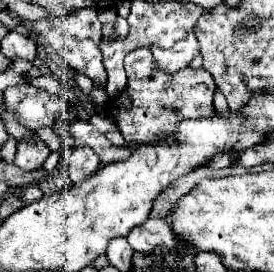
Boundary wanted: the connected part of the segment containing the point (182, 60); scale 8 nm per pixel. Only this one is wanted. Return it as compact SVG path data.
M190 31L186 35L186 39L178 41L174 47L160 49L160 47L152 45L150 51L152 51L154 65L158 69L162 69L164 73L176 73L176 71L188 67L192 63L192 59L198 55L198 41L196 41L194 33Z

